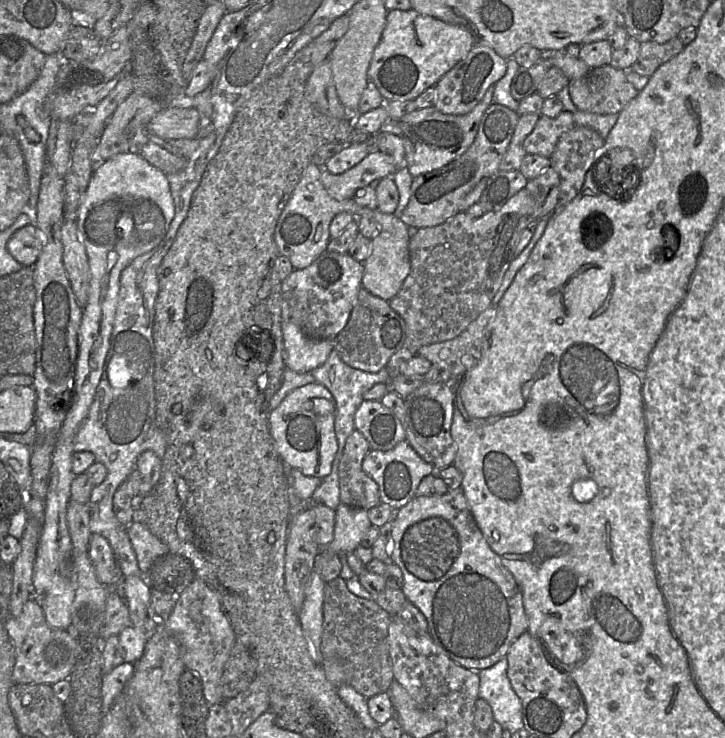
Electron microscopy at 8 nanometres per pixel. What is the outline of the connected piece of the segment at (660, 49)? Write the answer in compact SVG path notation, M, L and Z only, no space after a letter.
M678 37L663 44L641 43L638 59L630 69L639 75L650 77L661 65L677 56L684 47Z

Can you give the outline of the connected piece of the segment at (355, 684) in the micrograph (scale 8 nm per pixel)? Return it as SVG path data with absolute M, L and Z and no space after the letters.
M341 576L326 583L320 646L323 659L334 661L339 664L346 674L347 684L366 699L386 692L389 685L394 680L388 645L389 624L390 614L374 600L367 600L350 592L347 588L346 581Z

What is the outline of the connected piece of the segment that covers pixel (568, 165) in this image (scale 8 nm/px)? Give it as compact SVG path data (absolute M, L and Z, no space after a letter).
M574 125L572 129L564 133L558 140L550 159L550 166L558 173L560 178L558 208L570 203L581 191L585 181L586 173L591 169L593 163L603 165L606 151L601 151L605 143L596 130Z

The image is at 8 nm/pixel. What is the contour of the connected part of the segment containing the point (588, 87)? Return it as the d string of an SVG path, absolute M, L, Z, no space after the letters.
M611 65L592 68L586 76L570 80L567 86L571 100L578 110L602 115L619 113L639 94L627 80L626 72Z

